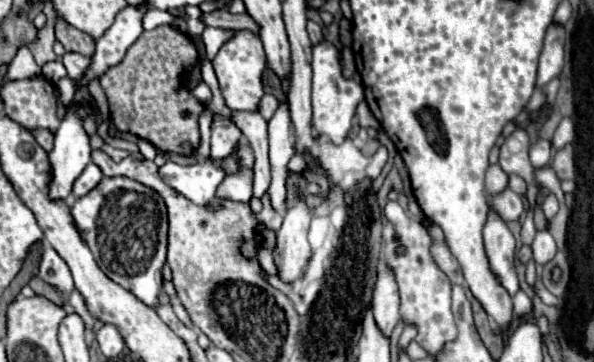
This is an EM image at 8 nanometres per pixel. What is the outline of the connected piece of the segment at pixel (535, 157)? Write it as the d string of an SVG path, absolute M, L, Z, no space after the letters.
M539 140L535 145L531 146L529 150L529 158L535 169L535 183L536 183L536 171L540 171L540 169L551 169L549 167L546 167L551 158L550 142L547 140Z

